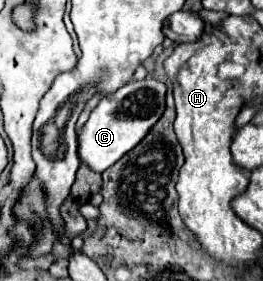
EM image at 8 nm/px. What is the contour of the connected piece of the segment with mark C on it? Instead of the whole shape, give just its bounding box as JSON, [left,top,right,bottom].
[77,76,165,172]

